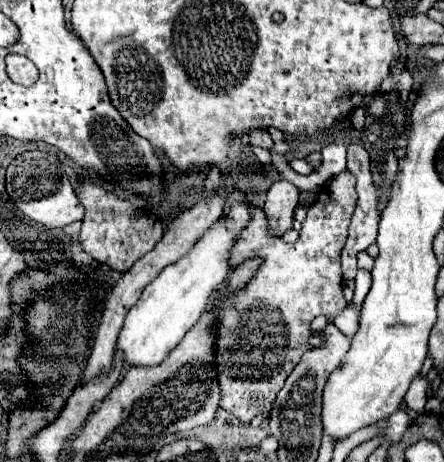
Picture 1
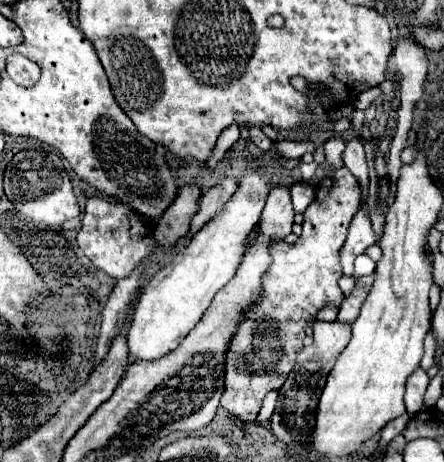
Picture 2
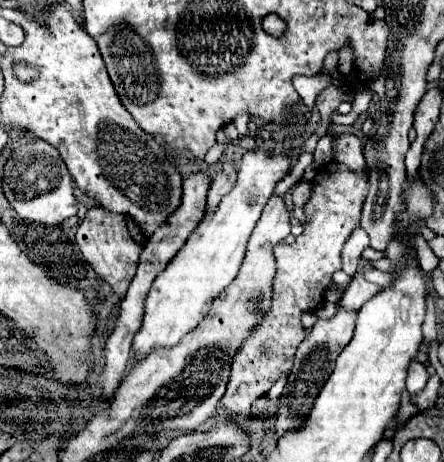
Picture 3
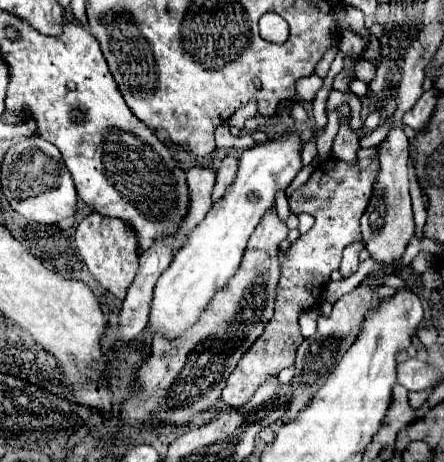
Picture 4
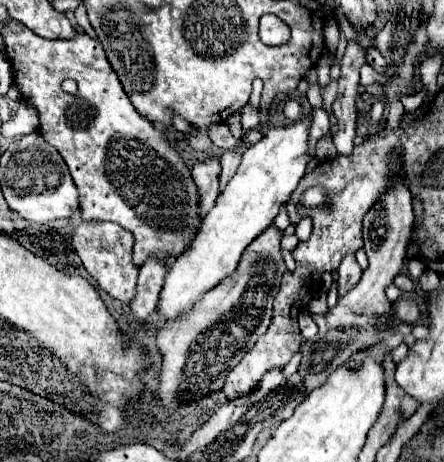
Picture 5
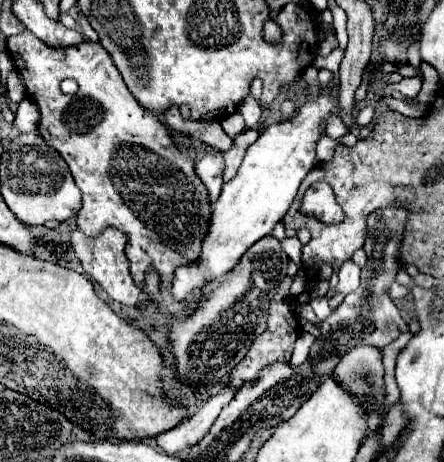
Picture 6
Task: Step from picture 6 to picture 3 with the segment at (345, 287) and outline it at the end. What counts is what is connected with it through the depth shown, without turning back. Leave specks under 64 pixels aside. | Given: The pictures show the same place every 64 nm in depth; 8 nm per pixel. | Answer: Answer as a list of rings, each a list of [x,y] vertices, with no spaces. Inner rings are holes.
[[[362,226],[356,228],[356,232],[352,232],[352,236],[348,238],[348,242],[344,244],[344,250],[342,250],[342,264],[344,264],[344,272],[346,274],[354,274],[356,272],[356,264],[358,264],[358,258],[360,254],[364,252],[364,248],[370,246],[370,236],[364,232]]]

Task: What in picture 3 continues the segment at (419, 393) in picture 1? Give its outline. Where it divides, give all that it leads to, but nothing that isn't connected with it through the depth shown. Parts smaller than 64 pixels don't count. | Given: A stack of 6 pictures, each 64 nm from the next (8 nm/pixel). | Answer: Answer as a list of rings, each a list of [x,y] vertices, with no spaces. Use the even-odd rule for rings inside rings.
[[[412,362],[410,370],[408,370],[408,378],[406,378],[406,390],[410,396],[416,396],[418,392],[424,390],[428,382],[428,372],[424,368],[420,368],[420,362]]]

